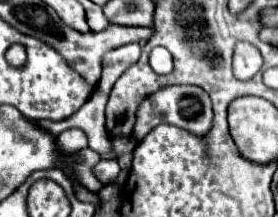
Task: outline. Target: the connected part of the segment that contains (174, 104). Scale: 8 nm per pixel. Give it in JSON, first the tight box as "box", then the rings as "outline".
{"box":[133,85,213,141],"outline":[[[169,85],[165,89],[159,89],[157,93],[151,93],[149,97],[145,97],[141,101],[139,111],[137,111],[137,121],[133,127],[133,137],[137,141],[141,141],[159,123],[169,123],[169,125],[175,125],[181,129],[189,129],[191,133],[207,133],[207,129],[211,129],[211,119],[213,119],[211,99],[201,87],[197,87],[197,85]]]}

